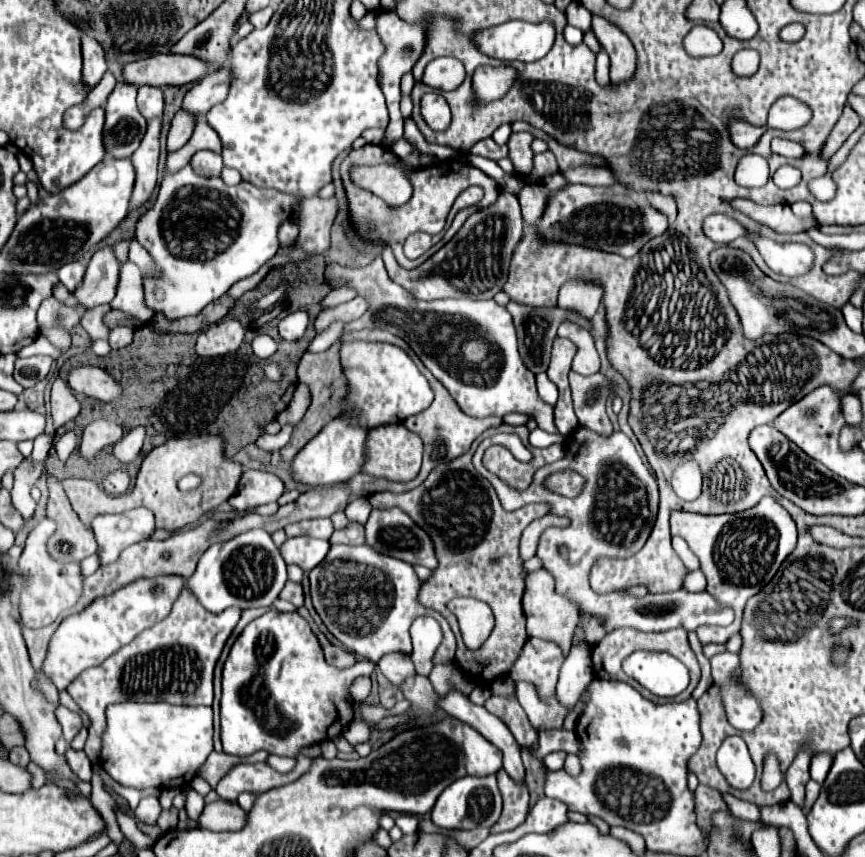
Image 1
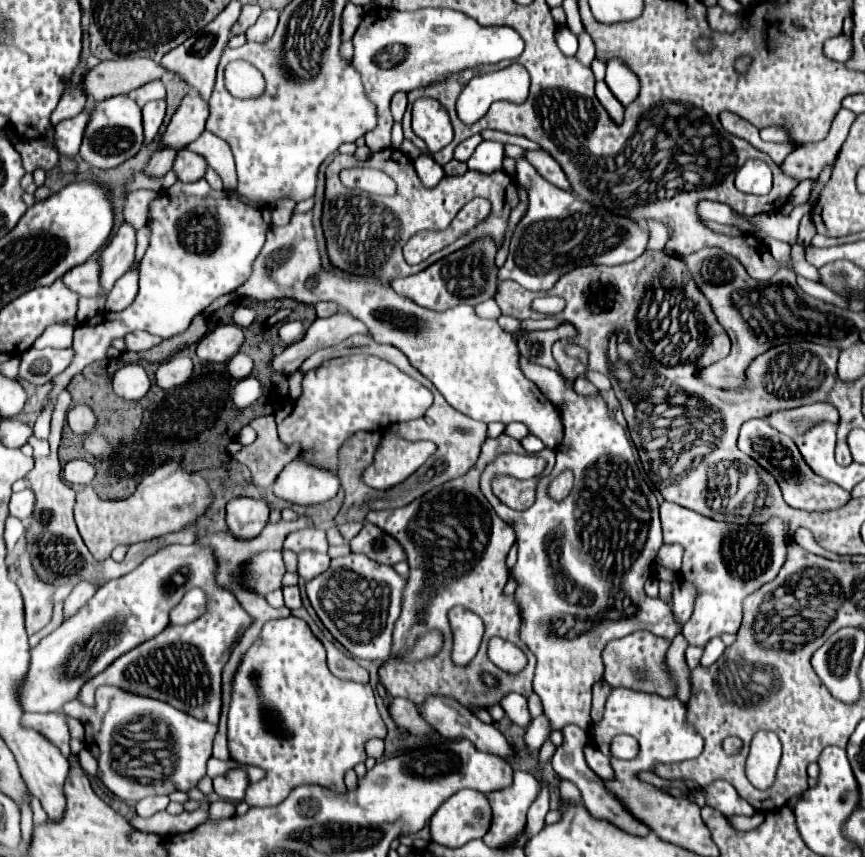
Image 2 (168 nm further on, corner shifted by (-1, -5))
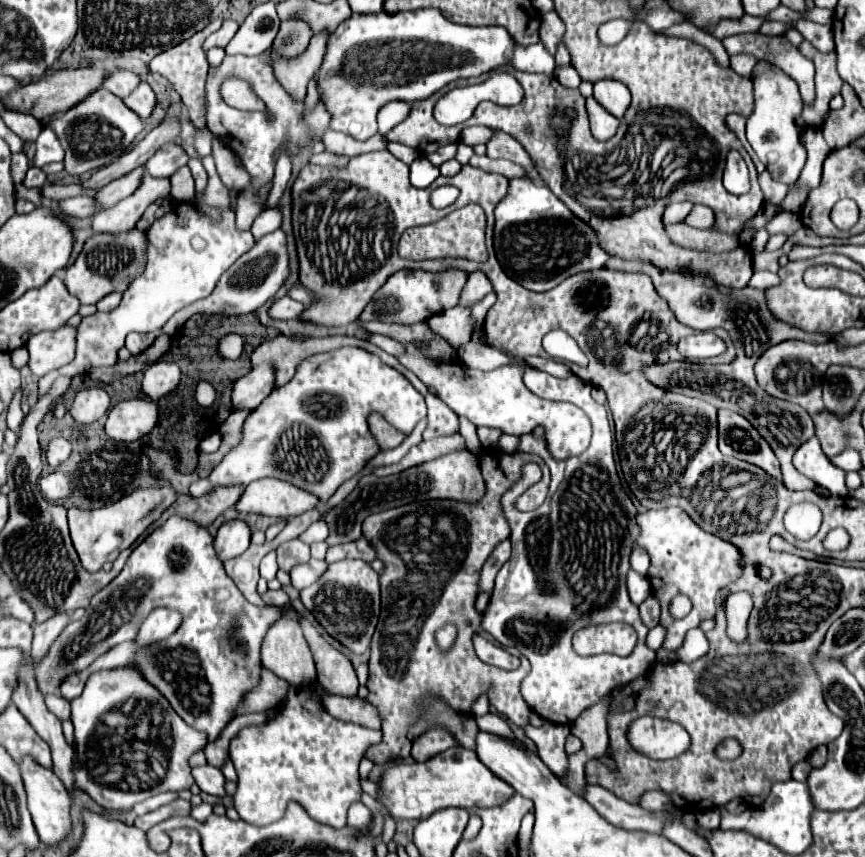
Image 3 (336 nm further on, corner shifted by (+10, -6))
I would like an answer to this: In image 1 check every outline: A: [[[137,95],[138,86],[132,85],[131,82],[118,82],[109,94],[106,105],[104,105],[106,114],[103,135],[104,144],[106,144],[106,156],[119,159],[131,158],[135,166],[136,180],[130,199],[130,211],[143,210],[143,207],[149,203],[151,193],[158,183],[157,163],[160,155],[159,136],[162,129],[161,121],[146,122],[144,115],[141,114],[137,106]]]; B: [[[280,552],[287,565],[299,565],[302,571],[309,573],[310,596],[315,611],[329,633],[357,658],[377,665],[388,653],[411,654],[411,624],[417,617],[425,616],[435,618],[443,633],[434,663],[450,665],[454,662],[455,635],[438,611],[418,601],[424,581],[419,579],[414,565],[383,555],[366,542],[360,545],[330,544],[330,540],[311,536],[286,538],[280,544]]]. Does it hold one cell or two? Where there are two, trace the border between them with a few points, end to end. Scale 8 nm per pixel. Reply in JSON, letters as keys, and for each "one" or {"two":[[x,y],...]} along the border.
{"A":{"two":[[148,122],[138,146],[129,157]]},"B":{"two":[[330,544],[324,558],[308,572]]}}

